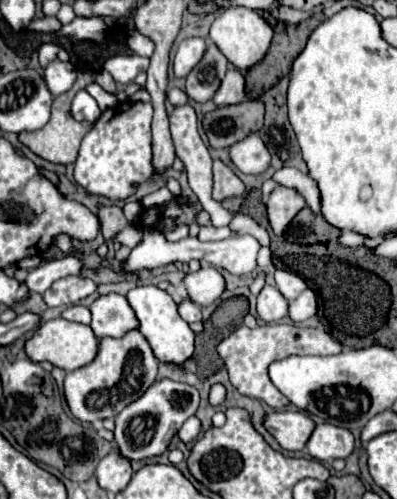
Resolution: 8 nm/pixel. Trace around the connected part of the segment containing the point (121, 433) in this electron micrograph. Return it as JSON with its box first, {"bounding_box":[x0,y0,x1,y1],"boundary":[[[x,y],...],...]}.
{"bounding_box":[114,379,200,461],"boundary":[[[170,379],[156,381],[142,397],[138,397],[134,403],[124,407],[114,417],[116,423],[114,443],[120,455],[130,461],[142,461],[142,459],[162,455],[168,449],[172,437],[178,433],[180,425],[196,413],[198,401],[200,401],[198,391],[186,383],[176,383]]]}

